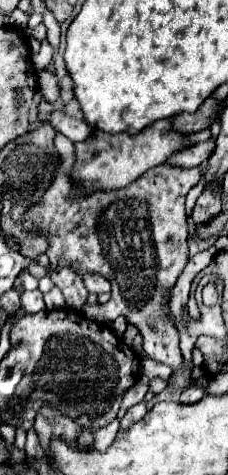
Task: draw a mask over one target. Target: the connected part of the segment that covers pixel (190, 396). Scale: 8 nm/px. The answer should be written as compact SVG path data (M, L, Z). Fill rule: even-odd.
M190 386L180 395L180 402L183 404L194 404L200 401L205 395L205 391L201 387Z

